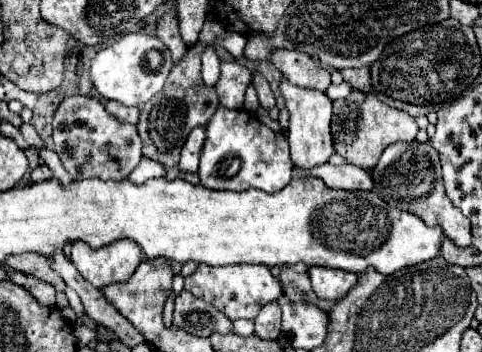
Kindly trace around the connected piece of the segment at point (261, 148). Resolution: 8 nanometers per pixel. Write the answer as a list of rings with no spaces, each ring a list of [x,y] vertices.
[[[225,107],[215,111],[207,125],[201,151],[201,185],[225,191],[245,191],[255,187],[265,193],[277,193],[291,181],[291,175],[293,163],[289,159],[289,143],[285,135],[271,131],[249,111],[233,111]]]

